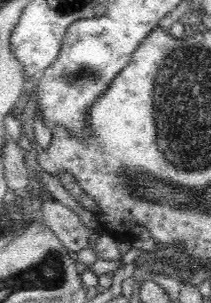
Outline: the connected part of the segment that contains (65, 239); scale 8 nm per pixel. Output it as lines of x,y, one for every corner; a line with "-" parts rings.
54,198
43,199
41,212
45,225
69,252
79,252
93,241
92,233
81,222
81,217

